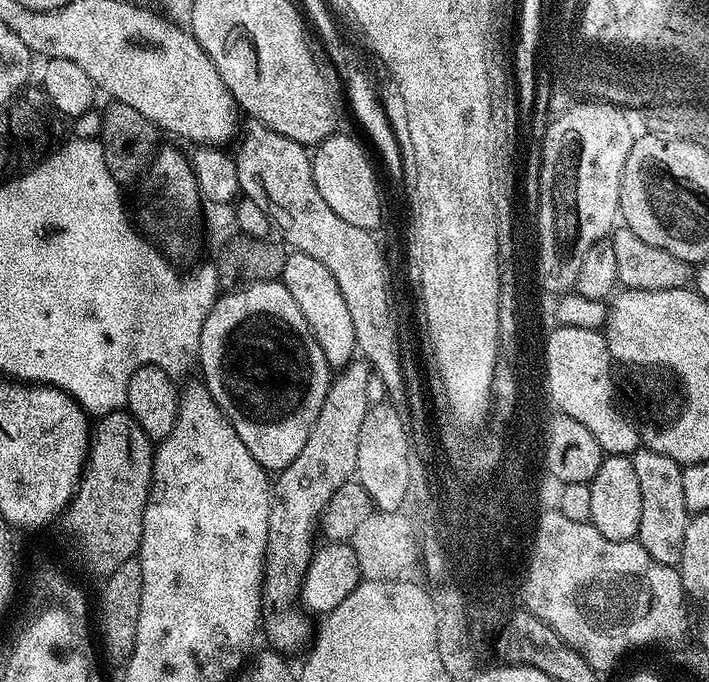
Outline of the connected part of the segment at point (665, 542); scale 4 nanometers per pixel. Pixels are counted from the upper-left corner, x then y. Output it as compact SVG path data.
M639 447L631 455L638 487L642 489L642 522L638 522L638 539L654 562L679 565L686 526L690 513L686 497L682 494L682 465L666 454L658 454L646 447Z

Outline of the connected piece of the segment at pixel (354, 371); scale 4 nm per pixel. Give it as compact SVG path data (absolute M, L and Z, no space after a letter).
M359 363L347 365L333 379L326 402L322 402L322 410L318 410L318 418L314 418L314 426L310 426L306 446L298 450L298 458L294 458L290 466L279 469L277 476L280 477L275 477L272 486L268 555L264 557L262 628L268 631L268 640L272 643L269 645L280 650L288 644L288 628L300 624L302 610L298 599L300 589L304 587L304 575L312 561L312 535L317 535L322 510L326 502L334 498L334 490L353 479L356 470L358 430L362 430L362 422L370 407L369 369Z

